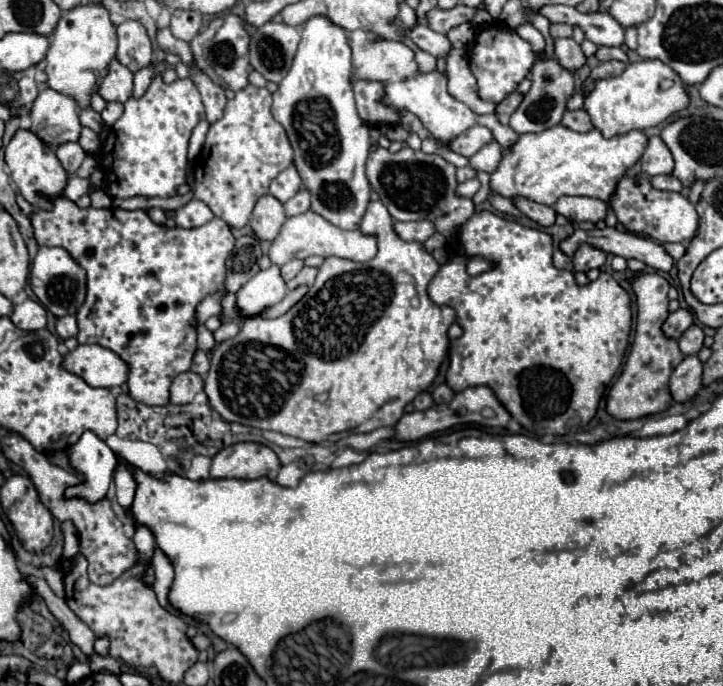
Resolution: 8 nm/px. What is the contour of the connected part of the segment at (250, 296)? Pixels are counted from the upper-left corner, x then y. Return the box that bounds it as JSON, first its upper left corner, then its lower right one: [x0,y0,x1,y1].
[237,266,287,316]

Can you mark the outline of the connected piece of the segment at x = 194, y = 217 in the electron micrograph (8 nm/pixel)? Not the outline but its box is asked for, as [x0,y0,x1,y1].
[175,200,215,228]

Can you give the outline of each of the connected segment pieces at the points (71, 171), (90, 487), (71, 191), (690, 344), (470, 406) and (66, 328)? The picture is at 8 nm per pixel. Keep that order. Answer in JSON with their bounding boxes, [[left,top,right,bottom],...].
[[55,142,85,176],[65,430,119,504],[65,177,95,202],[679,324,705,354],[395,386,511,442],[57,316,77,340]]

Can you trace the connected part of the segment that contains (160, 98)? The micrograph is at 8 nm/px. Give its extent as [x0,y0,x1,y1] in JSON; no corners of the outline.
[97,74,205,198]

